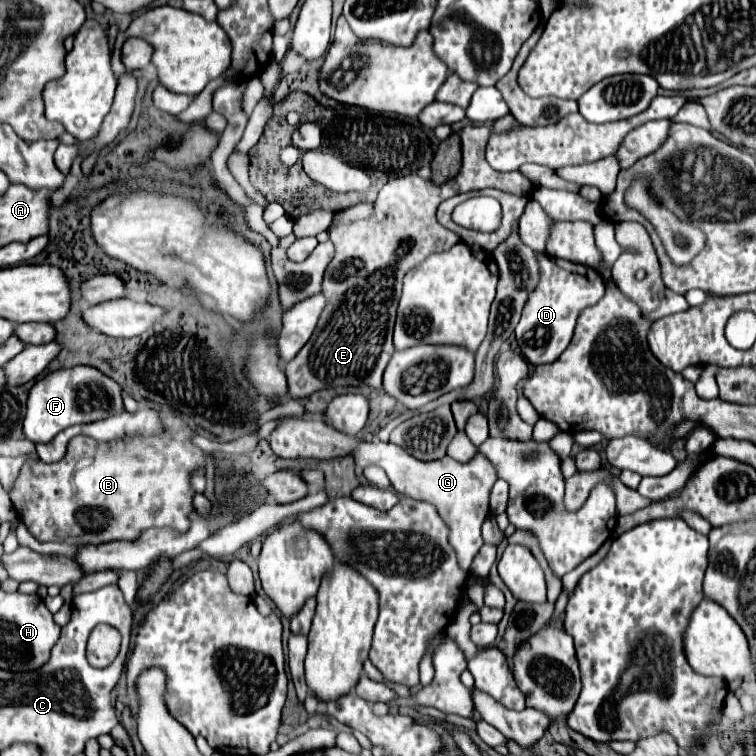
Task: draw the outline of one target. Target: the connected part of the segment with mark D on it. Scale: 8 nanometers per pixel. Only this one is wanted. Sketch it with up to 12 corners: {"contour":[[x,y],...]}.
{"contour":[[536,253],[540,279],[516,327],[532,365],[556,361],[580,311],[598,271]]}

